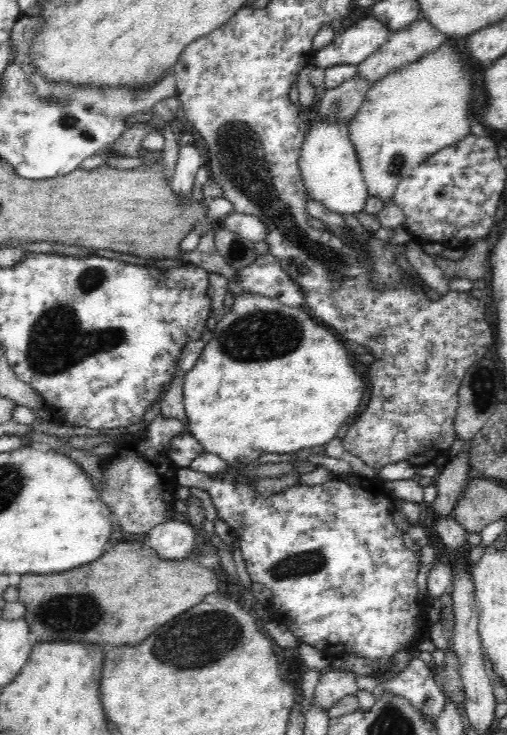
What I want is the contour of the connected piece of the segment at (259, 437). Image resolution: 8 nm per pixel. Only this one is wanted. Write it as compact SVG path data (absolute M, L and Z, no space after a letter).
M242 294L236 295L232 307L218 320L215 331L211 340L205 344L202 356L199 356L195 365L189 370L184 377L183 400L185 412L187 416L187 424L189 424L189 433L199 446L202 446L204 452L217 454L217 456L226 462L228 467L235 468L239 471L246 465L251 465L258 461L258 456L264 452L272 452L272 454L291 453L301 448L312 448L313 446L322 446L330 442L340 426L360 410L360 402L362 402L362 394L366 392L366 384L362 384L360 376L356 374L346 348L342 346L342 342L330 334L324 326L314 324L314 320L310 317L302 307L294 307L282 304L276 299L268 299L262 295Z

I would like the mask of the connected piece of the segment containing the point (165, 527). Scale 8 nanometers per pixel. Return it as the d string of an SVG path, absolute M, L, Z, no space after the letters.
M176 520L164 522L149 532L150 546L166 560L182 560L193 554L197 534L190 523Z

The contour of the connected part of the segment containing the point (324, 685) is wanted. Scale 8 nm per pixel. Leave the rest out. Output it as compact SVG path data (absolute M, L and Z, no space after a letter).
M344 670L330 671L321 676L313 702L328 712L337 706L342 698L357 695L357 693L356 674Z

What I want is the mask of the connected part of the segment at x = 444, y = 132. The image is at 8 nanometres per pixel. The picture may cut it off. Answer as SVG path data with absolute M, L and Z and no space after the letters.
M446 43L426 54L418 62L410 63L372 84L365 101L351 118L347 129L354 145L367 193L385 204L393 200L400 180L435 152L462 140L470 134L470 104L472 104L472 71L464 63L460 46Z

